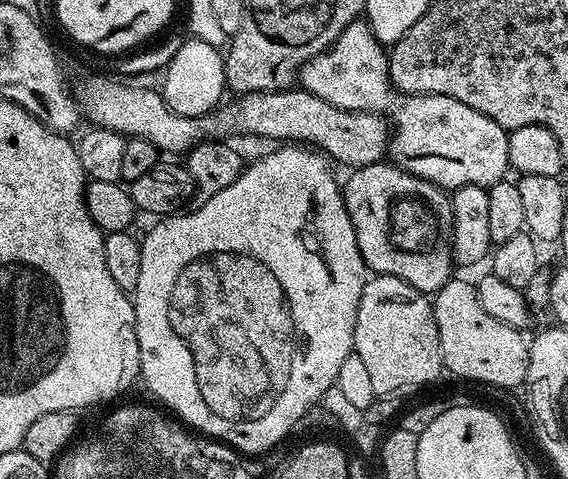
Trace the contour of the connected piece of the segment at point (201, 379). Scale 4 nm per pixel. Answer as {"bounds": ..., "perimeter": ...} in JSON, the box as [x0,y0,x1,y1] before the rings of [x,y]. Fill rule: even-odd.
{"bounds":[133,143,369,455],"perimeter":[[[287,143],[272,149],[275,150],[268,157],[252,165],[250,162],[238,179],[225,187],[225,191],[217,191],[217,195],[206,198],[200,209],[156,220],[159,222],[141,241],[141,275],[133,291],[141,381],[156,397],[154,400],[170,410],[184,426],[222,441],[243,455],[263,453],[273,448],[314,405],[322,402],[325,391],[333,388],[337,371],[341,371],[341,362],[355,347],[357,307],[361,303],[363,284],[369,279],[369,270],[357,247],[355,228],[343,202],[343,190],[331,174],[332,162],[322,152],[299,143]]]}

